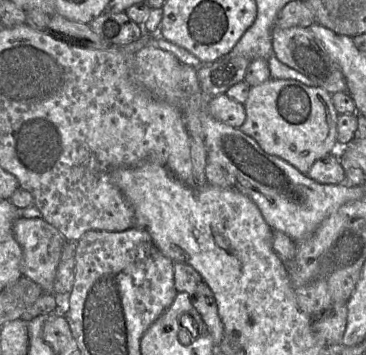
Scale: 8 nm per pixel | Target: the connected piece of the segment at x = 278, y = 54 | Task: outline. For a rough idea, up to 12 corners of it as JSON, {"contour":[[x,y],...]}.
{"contour":[[274,27],[272,53],[330,94],[346,92],[339,66],[309,27]]}

